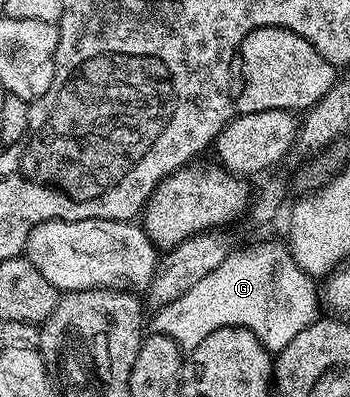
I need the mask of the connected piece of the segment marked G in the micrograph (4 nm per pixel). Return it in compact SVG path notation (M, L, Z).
M257 243L239 251L232 250L219 267L211 271L206 278L199 279L186 295L156 310L151 327L154 332L167 334L182 350L188 351L197 347L215 330L225 326L243 326L256 335L265 349L278 353L283 347L287 347L299 332L318 320L320 313L321 301L316 282L299 268L288 248L284 244Z

